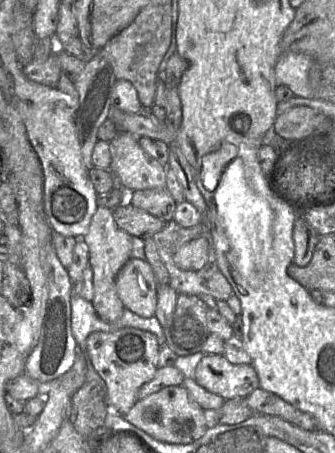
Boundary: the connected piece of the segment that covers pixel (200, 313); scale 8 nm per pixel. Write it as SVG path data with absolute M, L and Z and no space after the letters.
M178 294L174 312L162 327L165 342L177 356L201 352L209 335L207 311L208 307L202 298Z

